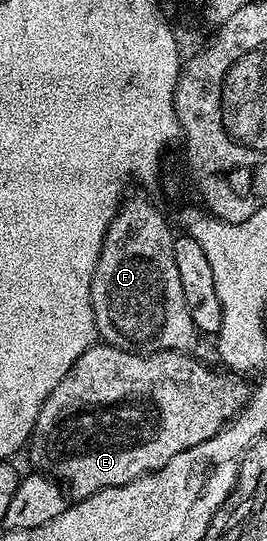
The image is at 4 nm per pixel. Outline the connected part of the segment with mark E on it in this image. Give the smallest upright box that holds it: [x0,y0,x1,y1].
[27,342,251,501]

